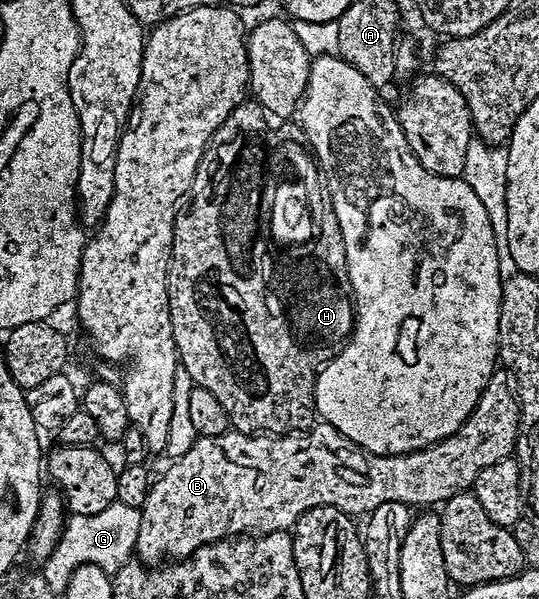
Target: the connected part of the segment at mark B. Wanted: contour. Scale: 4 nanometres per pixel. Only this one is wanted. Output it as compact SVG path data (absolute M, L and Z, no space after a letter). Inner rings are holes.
M495 371L491 375L491 379L487 383L487 387L483 391L483 395L479 395L479 403L471 411L471 415L459 427L457 433L452 433L447 439L443 439L434 445L428 445L425 449L417 449L413 453L400 453L399 455L375 455L369 453L365 449L360 449L355 443L351 443L351 439L343 436L339 430L324 423L317 423L308 431L295 432L288 435L254 435L251 433L239 433L230 431L223 435L215 435L214 437L198 437L195 444L182 457L176 458L172 462L173 465L161 478L154 480L149 486L149 494L147 499L141 505L142 522L139 526L138 541L135 550L136 560L144 563L149 567L157 567L162 563L168 562L170 559L184 559L192 557L193 552L199 547L210 545L213 541L224 541L238 535L256 535L259 533L279 533L282 531L292 530L293 524L304 515L307 511L311 511L311 507L323 507L330 505L339 511L350 515L368 515L373 512L375 507L379 507L383 503L403 503L410 507L437 507L442 503L450 501L456 493L464 493L472 490L475 479L479 475L479 471L483 471L483 467L491 467L491 463L499 463L502 459L510 456L517 445L517 429L519 433L519 406L514 390L511 388L511 381L504 372Z

